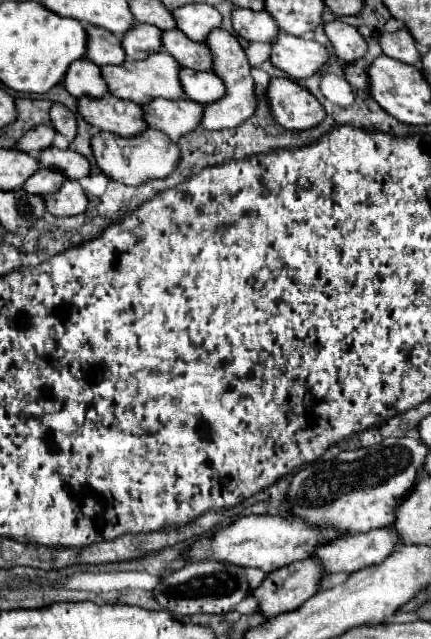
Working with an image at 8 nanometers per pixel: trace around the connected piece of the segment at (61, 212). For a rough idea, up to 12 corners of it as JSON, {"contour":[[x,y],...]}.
{"contour":[[77,180],[45,194],[47,212],[75,216],[87,210],[87,196]]}

